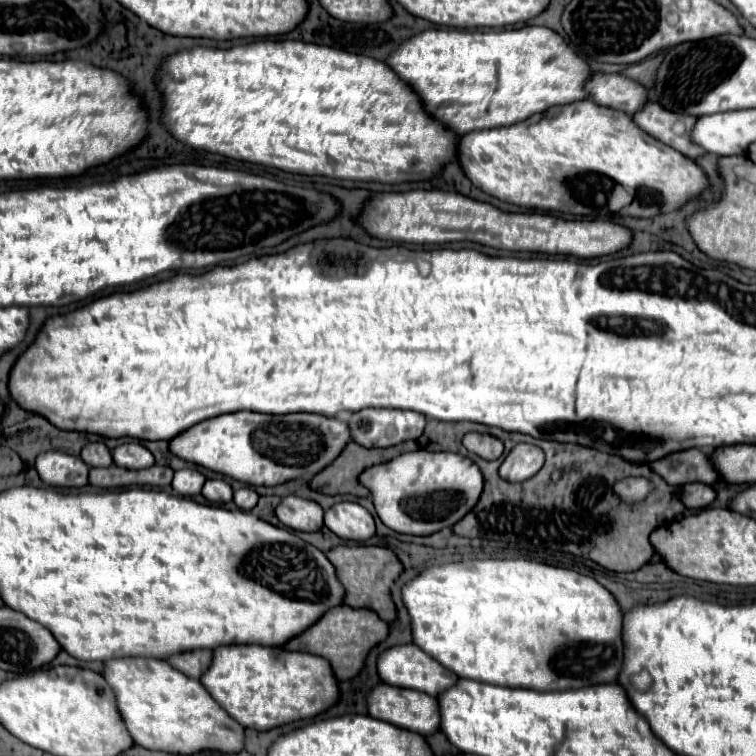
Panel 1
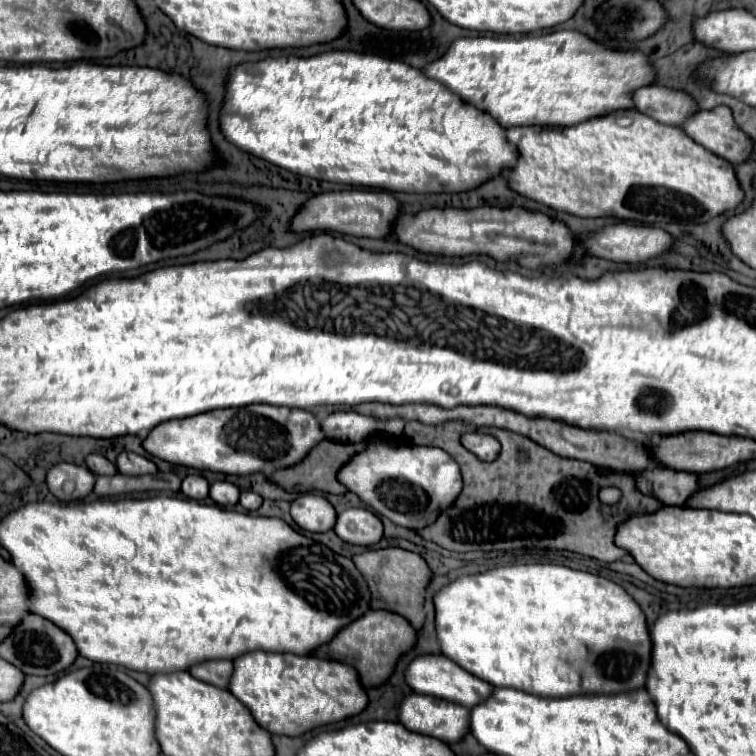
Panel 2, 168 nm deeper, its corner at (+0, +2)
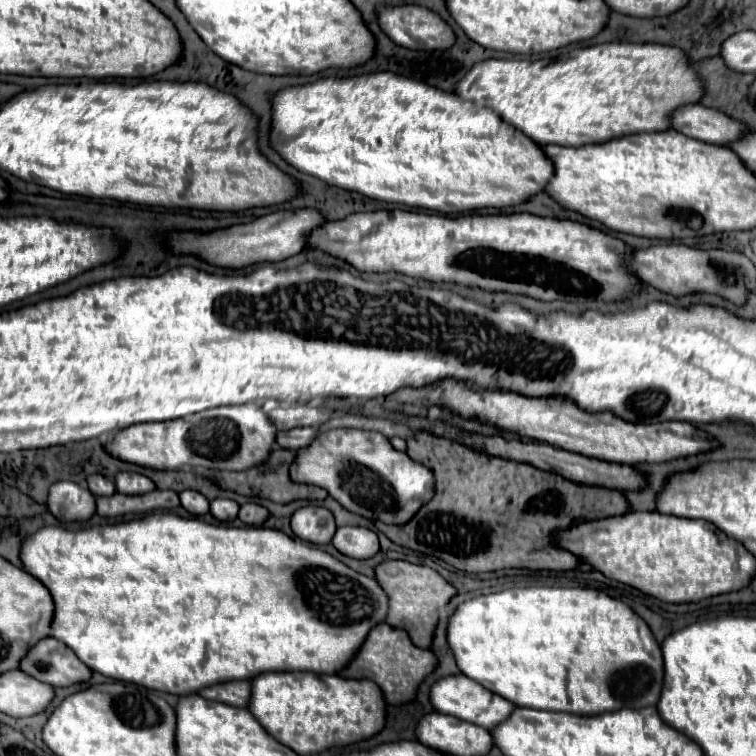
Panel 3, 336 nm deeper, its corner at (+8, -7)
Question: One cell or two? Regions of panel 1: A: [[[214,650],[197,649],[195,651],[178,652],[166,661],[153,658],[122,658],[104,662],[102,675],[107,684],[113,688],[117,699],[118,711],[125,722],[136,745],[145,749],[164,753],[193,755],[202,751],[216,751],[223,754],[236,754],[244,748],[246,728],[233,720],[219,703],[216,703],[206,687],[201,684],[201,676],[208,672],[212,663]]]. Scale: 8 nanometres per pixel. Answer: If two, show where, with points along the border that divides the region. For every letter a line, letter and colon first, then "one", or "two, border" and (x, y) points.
A: two, border (167, 660), (174, 668), (199, 680)

